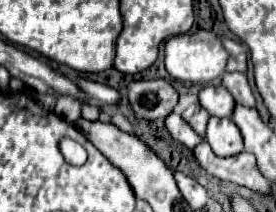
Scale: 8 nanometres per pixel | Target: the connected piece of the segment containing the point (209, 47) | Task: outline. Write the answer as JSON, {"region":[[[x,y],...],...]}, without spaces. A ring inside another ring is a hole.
{"region":[[[199,30],[195,34],[181,34],[181,36],[167,40],[165,44],[165,66],[167,66],[167,72],[175,80],[193,82],[193,84],[195,82],[209,84],[221,78],[221,74],[225,72],[227,60],[229,60],[227,50],[221,46],[221,40],[209,30]]]}

